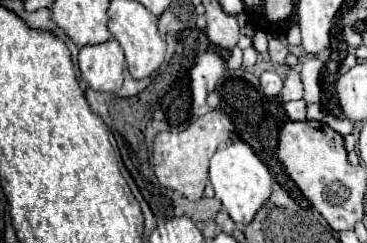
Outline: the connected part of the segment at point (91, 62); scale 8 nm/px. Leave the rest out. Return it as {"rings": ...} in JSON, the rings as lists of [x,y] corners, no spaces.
{"rings":[[[114,39],[100,45],[82,47],[78,67],[90,89],[118,91],[124,81],[124,51]]]}

